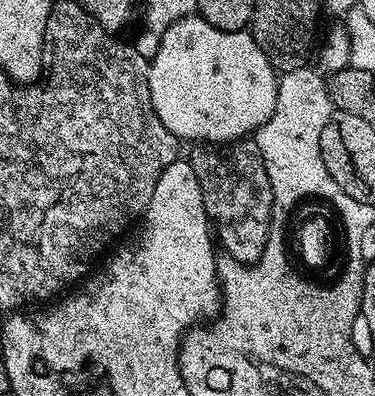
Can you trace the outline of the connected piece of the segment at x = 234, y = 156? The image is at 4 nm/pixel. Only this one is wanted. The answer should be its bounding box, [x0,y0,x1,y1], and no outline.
[190,140,274,264]

